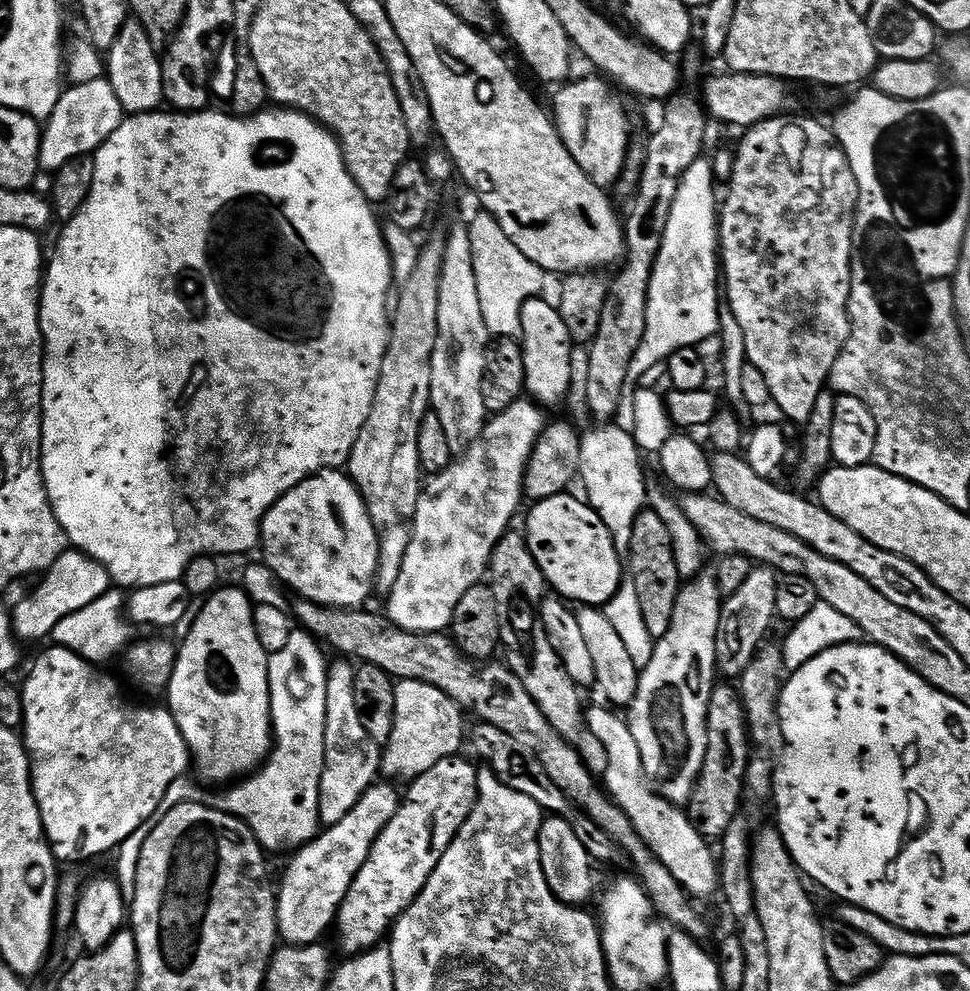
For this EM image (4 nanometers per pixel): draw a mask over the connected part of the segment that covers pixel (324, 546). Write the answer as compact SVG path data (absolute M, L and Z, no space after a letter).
M329 470L319 472L318 475L311 476L298 486L294 486L294 490L290 490L282 498L278 498L278 502L274 502L272 509L266 513L264 519L260 522L260 539L262 541L262 549L264 548L265 552L265 556L262 556L263 563L268 565L268 568L276 575L276 579L280 581L281 585L284 585L287 589L288 587L294 588L301 599L314 601L316 604L326 605L328 608L360 608L367 605L364 603L371 596L374 596L376 571L378 570L378 560L380 558L380 539L362 494L356 489L356 483L352 481L352 477L343 471Z

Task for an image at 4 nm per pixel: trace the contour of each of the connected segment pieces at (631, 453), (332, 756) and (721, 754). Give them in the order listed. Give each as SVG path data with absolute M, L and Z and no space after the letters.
M604 422L599 426L592 426L587 433L583 433L580 442L580 475L579 483L584 483L583 495L596 513L602 518L602 522L606 522L606 530L610 530L610 534L616 543L616 549L622 554L627 553L632 547L632 539L634 538L634 524L640 513L645 511L646 501L648 499L648 484L644 480L644 464L640 461L642 451L633 434L627 433L626 430L620 430L615 422Z
M333 663L328 669L328 681L326 682L326 754L322 766L322 782L320 783L320 823L324 826L336 824L342 821L346 814L358 804L358 800L367 792L382 772L382 748L371 740L370 734L362 724L362 717L358 712L358 698L354 698L354 678L356 668L351 663Z
M728 682L717 683L712 690L708 707L708 737L706 738L706 758L702 770L696 779L692 797L688 799L686 811L704 839L709 842L719 841L726 834L726 826L741 811L744 800L744 779L748 769L750 751L750 733L748 719L744 713L744 703L739 691Z

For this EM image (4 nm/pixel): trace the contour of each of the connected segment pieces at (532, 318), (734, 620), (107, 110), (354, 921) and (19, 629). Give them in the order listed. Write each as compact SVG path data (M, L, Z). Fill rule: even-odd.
M544 298L528 300L522 308L522 347L526 362L527 395L542 406L560 404L572 388L572 348L574 341L559 307L547 304Z
M767 566L753 567L746 582L735 591L733 596L727 597L721 603L716 639L716 667L721 677L739 678L765 643L764 635L771 630L772 623L777 623L777 583L778 576L773 569Z
M103 77L82 85L71 85L60 96L54 114L44 126L40 141L40 167L55 172L76 157L93 155L121 125L126 113L109 81Z
M457 754L438 761L426 774L407 785L408 793L403 793L397 813L390 818L388 825L378 834L373 842L369 857L365 865L358 870L353 878L353 884L340 906L340 911L334 923L334 933L340 939L340 948L345 957L359 956L368 952L381 943L380 940L391 933L395 923L404 911L422 894L430 874L442 862L442 854L454 842L458 830L466 822L466 818L474 810L478 796L478 768L468 760L463 760L463 755Z
M69 550L61 554L58 562L43 573L40 585L29 596L24 596L11 609L12 630L17 640L48 640L58 622L75 611L82 610L106 594L113 587L112 579L107 570L85 552Z

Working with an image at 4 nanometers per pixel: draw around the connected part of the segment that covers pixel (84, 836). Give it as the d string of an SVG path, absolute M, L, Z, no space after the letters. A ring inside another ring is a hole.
M49 647L33 662L32 669L28 672L28 681L22 684L24 702L22 739L24 747L28 749L28 761L32 763L32 789L38 802L44 833L49 844L52 845L52 853L56 856L57 861L64 863L65 860L68 864L76 864L79 860L92 860L95 856L106 855L107 852L115 853L120 844L126 842L126 838L130 838L130 834L145 827L161 811L160 803L166 796L166 790L170 790L172 783L187 773L184 771L190 768L190 753L178 722L172 717L172 713L167 707L147 708L144 704L135 704L134 701L127 700L123 690L120 689L119 682L114 677L100 672L104 670L97 665L84 660L66 648Z

